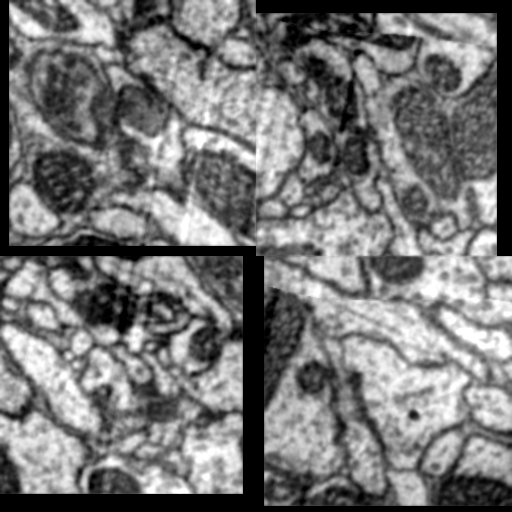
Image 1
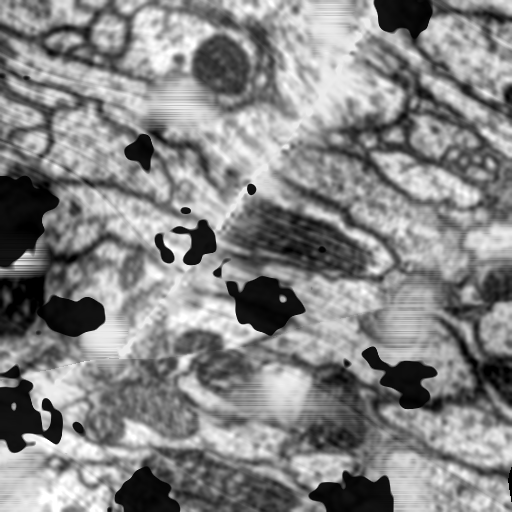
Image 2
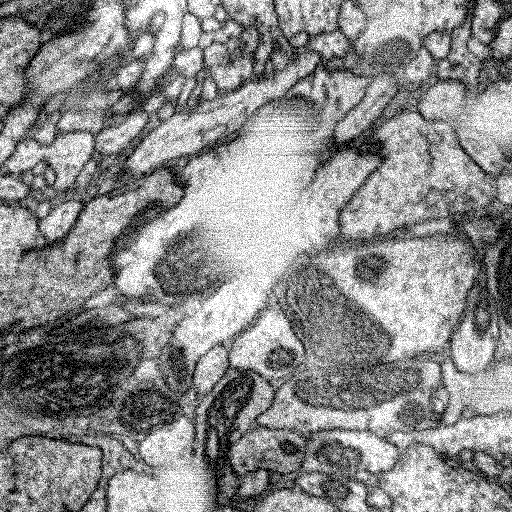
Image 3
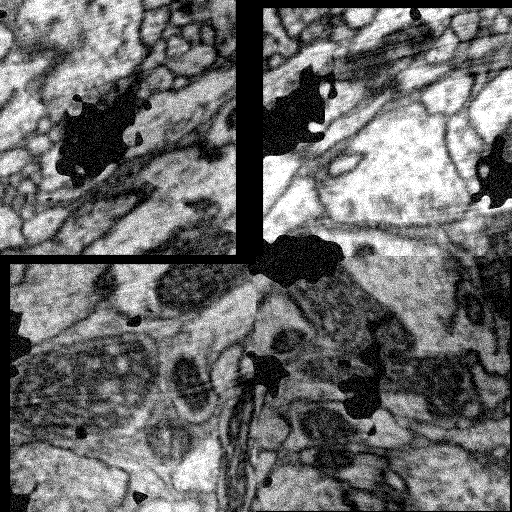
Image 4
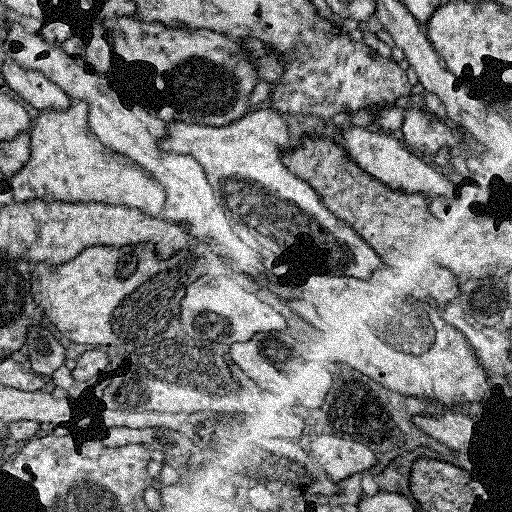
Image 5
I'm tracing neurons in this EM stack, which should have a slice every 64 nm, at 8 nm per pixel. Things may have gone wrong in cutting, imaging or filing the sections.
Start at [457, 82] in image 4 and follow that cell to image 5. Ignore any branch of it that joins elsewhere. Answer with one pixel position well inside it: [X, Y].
[38, 91]

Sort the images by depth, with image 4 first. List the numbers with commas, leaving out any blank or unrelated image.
4, 3, 1, 5, 2

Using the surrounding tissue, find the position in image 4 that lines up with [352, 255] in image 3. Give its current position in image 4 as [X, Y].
[350, 240]

